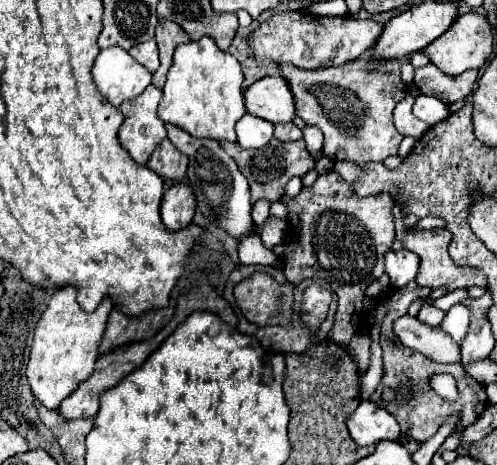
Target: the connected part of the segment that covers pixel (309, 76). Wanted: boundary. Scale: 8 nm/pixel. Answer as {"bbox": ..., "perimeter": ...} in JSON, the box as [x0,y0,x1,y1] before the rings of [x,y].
{"bbox":[280,58,408,162],"perimeter":[[[360,58],[344,66],[330,66],[320,70],[300,70],[294,66],[280,66],[282,76],[290,82],[296,100],[296,114],[324,134],[324,156],[334,162],[384,162],[388,156],[398,156],[402,134],[392,120],[394,106],[408,94],[402,82],[400,62],[388,60],[372,66]]]}

